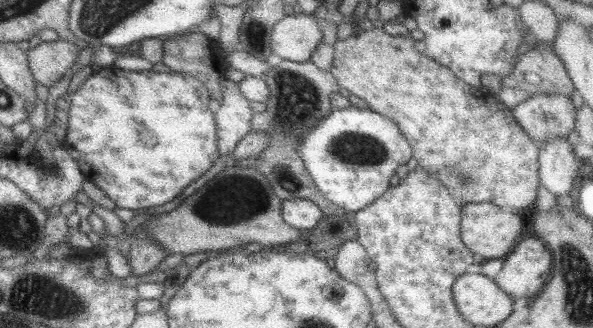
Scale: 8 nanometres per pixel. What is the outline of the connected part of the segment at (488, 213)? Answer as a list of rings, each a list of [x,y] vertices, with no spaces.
[[[468,202],[463,205],[461,238],[464,245],[475,253],[476,257],[484,257],[484,259],[500,259],[506,257],[513,247],[518,243],[524,233],[524,220],[521,212],[506,212],[498,205],[492,203],[484,203],[478,205]]]

